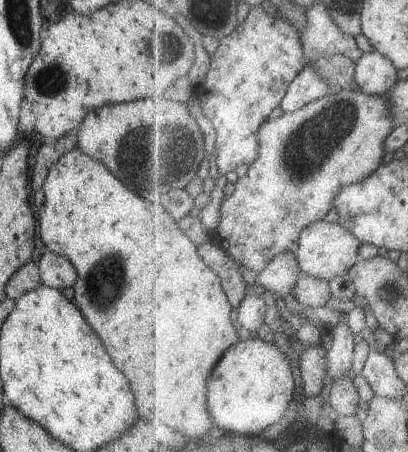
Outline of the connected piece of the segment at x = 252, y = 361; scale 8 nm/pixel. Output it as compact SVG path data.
M256 335L236 344L218 364L210 384L210 404L216 424L244 436L260 436L266 428L278 424L296 397L296 374L290 358L276 342L265 342Z

